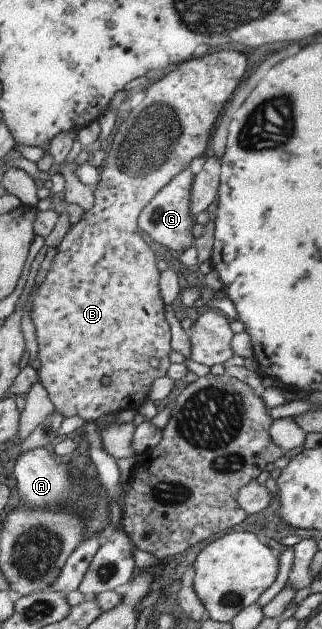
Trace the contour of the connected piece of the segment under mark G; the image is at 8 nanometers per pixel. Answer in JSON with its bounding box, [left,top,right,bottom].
[140,168,195,251]

